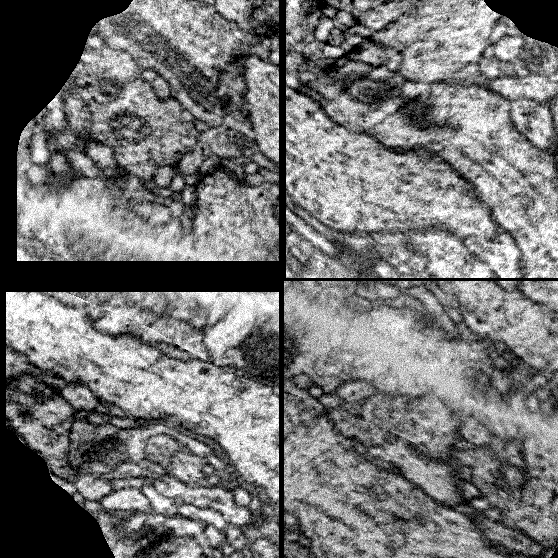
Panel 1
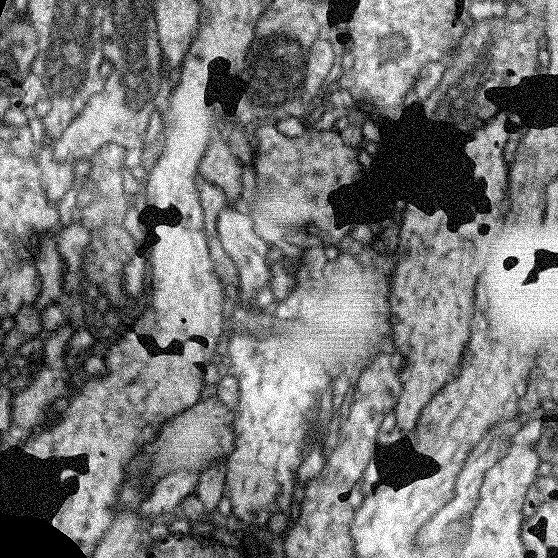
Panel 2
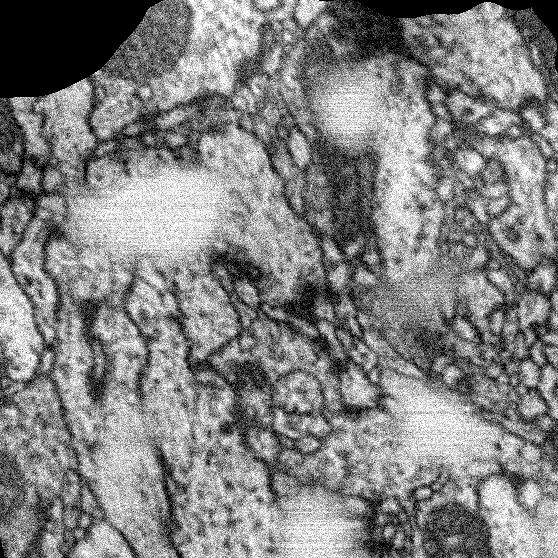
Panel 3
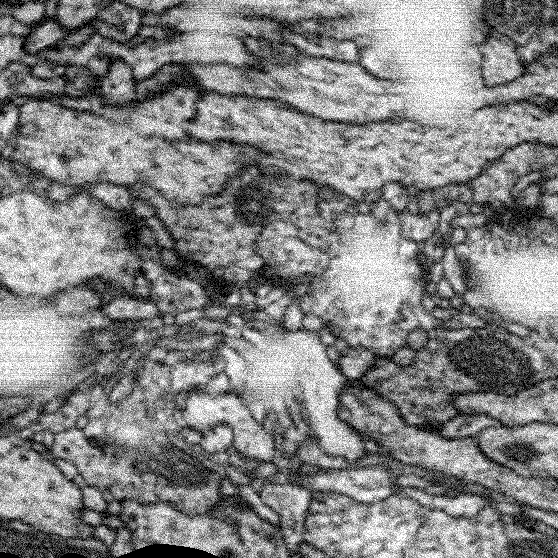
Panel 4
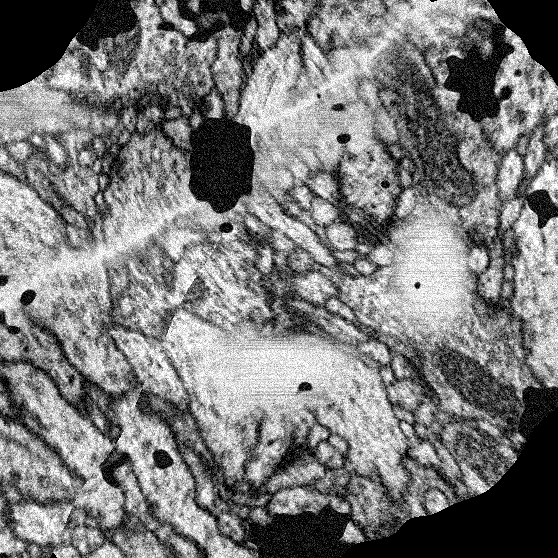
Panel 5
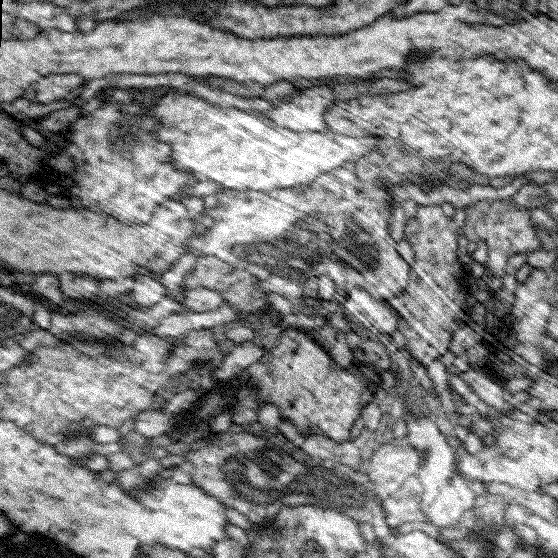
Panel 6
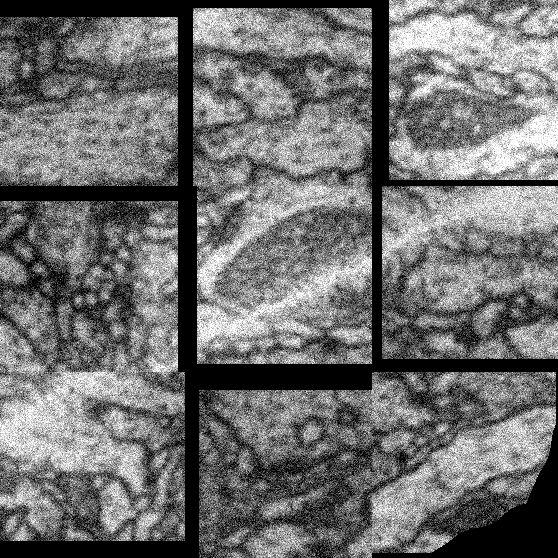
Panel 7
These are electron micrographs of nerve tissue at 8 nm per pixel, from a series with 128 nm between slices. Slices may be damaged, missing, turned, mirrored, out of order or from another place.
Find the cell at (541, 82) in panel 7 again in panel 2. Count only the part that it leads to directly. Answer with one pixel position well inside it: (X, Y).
(485, 453)

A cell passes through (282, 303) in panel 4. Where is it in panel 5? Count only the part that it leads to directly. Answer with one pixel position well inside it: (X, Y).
(173, 245)

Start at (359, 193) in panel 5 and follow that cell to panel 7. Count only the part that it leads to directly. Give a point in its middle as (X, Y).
(264, 417)

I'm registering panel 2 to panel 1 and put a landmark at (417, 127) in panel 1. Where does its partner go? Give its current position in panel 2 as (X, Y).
(481, 365)

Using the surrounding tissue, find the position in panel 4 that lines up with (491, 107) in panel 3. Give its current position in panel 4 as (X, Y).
(47, 473)

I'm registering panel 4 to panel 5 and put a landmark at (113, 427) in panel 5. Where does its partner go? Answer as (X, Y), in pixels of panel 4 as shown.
(193, 81)

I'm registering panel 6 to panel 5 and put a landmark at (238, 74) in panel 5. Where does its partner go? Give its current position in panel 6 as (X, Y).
(454, 429)

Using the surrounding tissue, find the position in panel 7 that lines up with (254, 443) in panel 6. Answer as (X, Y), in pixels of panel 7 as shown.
(356, 474)

